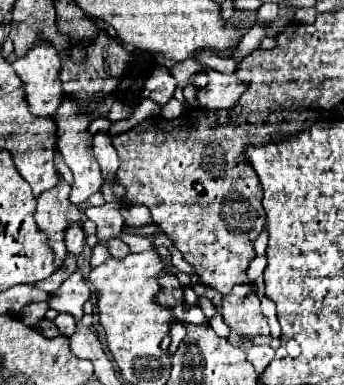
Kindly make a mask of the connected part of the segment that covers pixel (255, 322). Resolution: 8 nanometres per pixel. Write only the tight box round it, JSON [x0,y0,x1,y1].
[221,284,269,348]

